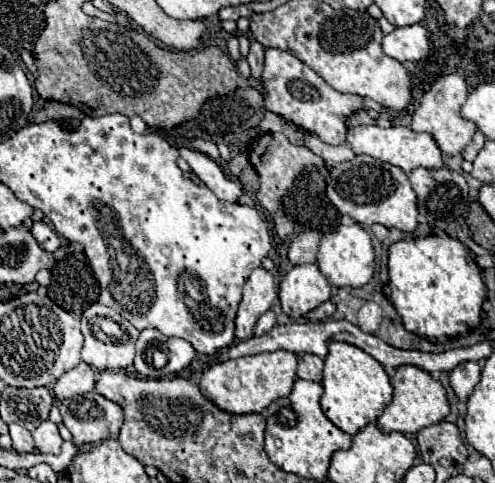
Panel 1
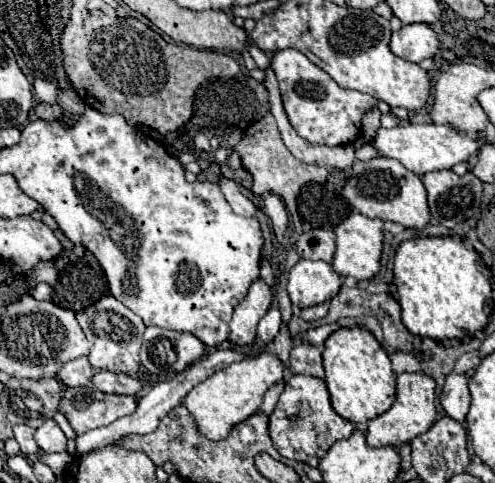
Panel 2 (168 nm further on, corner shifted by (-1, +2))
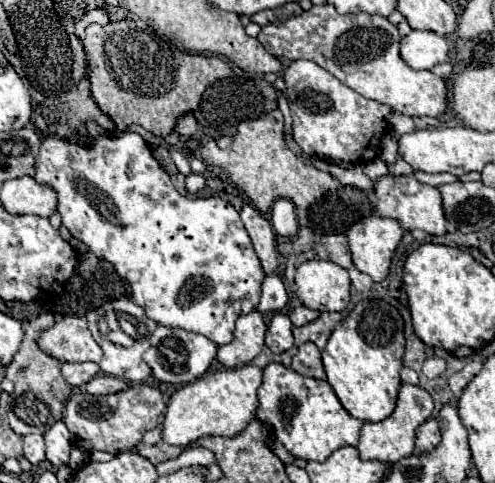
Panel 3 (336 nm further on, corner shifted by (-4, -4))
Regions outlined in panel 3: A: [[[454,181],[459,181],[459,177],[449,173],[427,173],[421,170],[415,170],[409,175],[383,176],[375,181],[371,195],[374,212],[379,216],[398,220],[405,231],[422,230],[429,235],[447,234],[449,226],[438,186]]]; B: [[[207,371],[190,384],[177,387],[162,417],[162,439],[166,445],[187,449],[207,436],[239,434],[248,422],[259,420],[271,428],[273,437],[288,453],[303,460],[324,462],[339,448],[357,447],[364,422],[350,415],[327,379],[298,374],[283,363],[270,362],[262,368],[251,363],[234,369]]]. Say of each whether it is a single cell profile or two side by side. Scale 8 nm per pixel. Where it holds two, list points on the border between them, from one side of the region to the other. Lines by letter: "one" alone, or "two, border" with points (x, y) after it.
A: two, border (413, 174), (420, 181), (437, 187)
B: two, border (263, 370), (262, 381), (257, 390), (258, 405), (254, 413), (255, 418)

